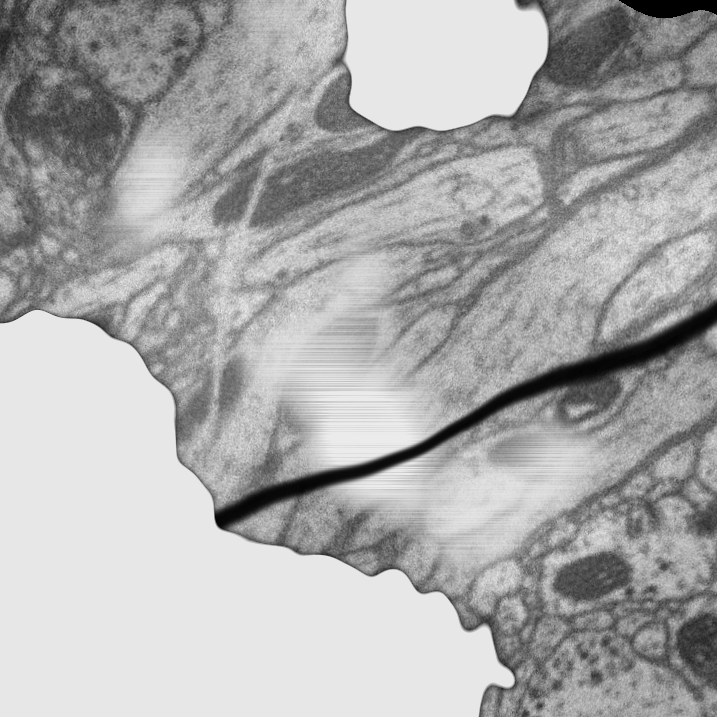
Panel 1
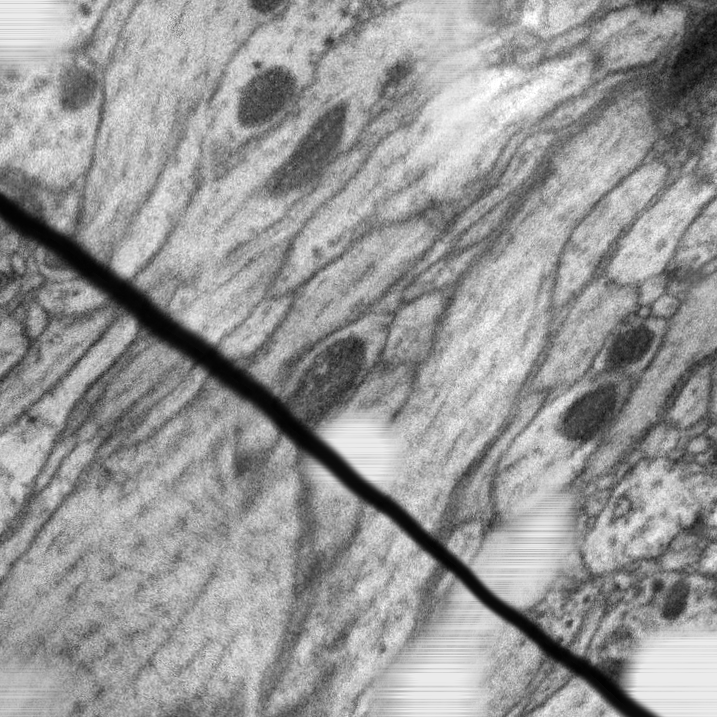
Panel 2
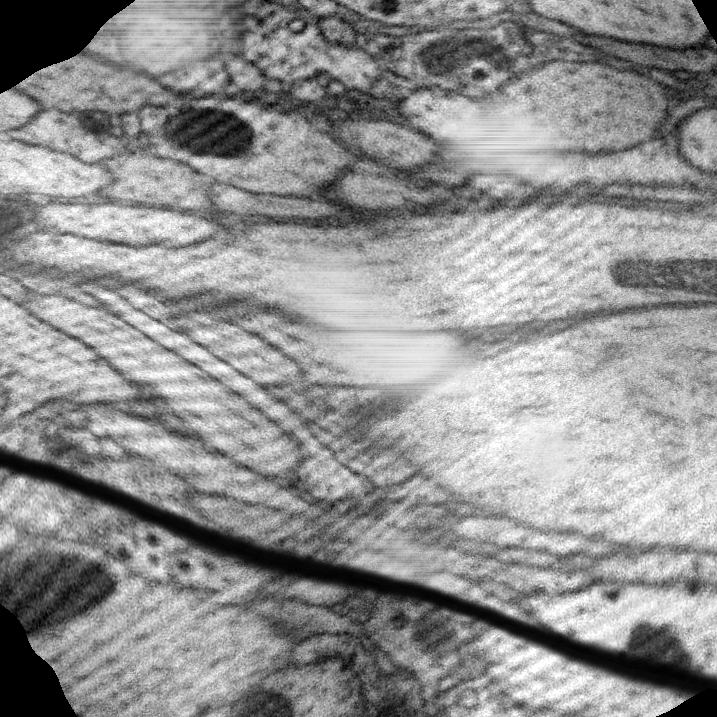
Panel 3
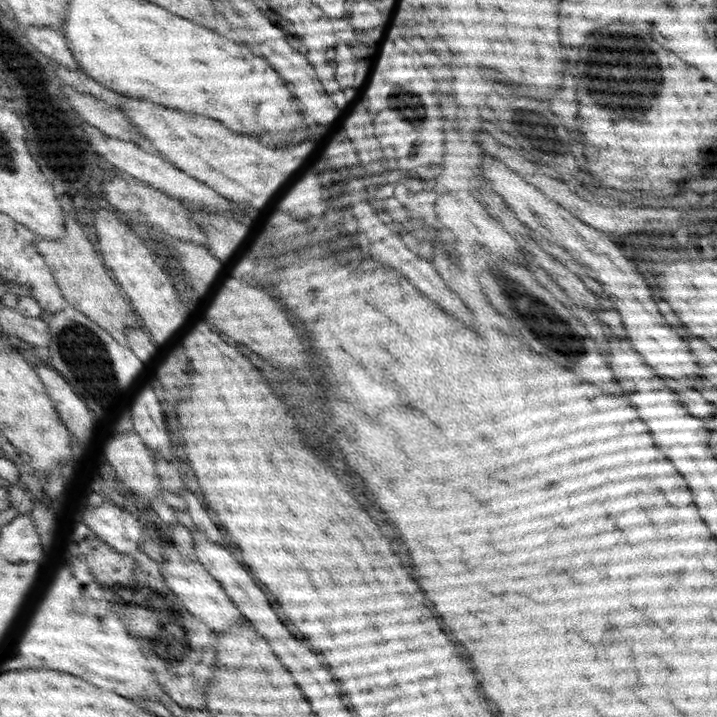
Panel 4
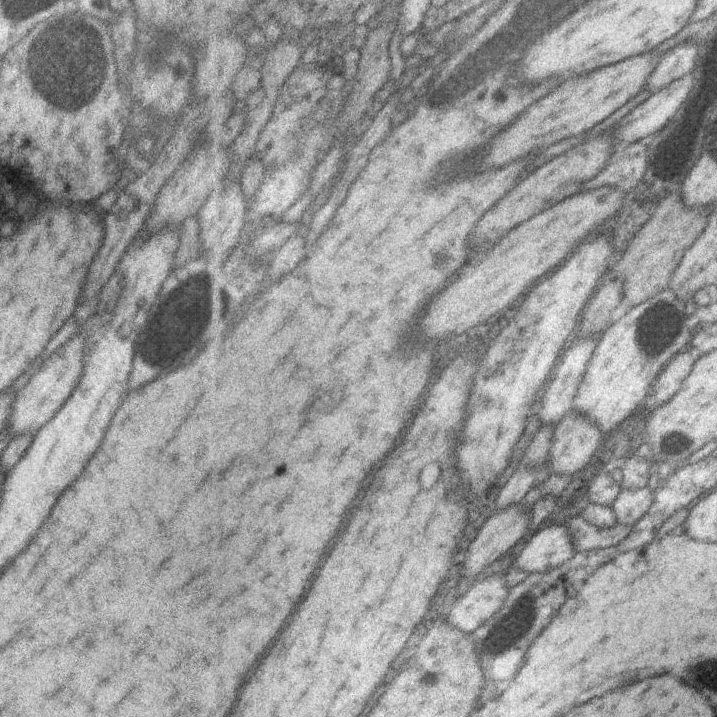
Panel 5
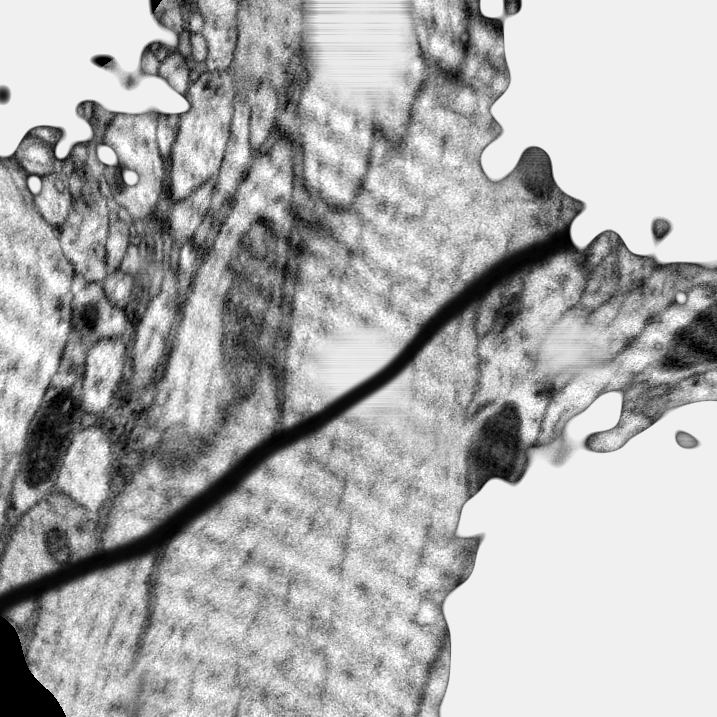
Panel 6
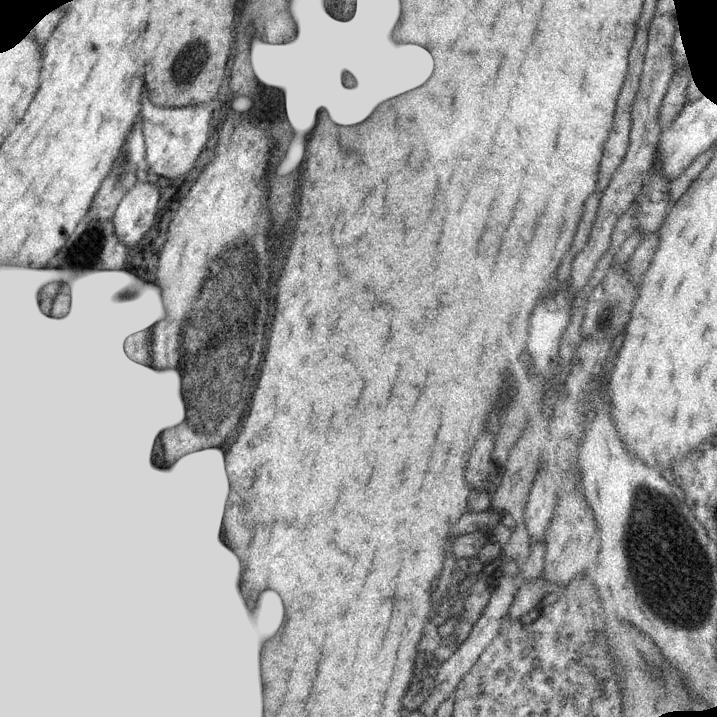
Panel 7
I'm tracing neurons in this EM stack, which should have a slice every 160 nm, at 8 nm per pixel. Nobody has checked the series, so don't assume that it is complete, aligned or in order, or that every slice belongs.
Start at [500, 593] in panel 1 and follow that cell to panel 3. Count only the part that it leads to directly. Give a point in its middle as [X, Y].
[442, 115]

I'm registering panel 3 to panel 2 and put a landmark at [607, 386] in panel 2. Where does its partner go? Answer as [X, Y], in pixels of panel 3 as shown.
[212, 144]

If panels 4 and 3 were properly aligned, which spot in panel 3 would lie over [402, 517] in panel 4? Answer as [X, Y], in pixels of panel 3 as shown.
[508, 339]

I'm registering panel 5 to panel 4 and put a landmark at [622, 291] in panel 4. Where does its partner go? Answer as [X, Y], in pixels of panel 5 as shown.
[100, 302]

